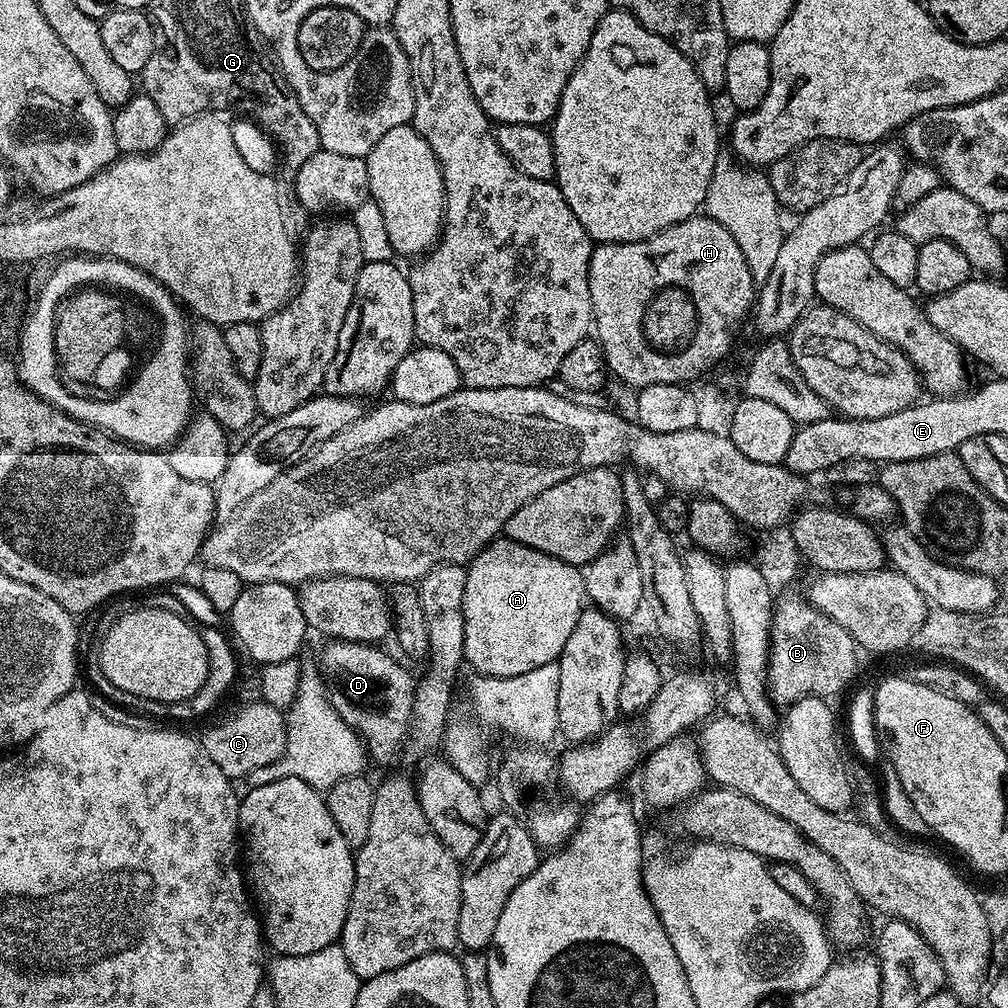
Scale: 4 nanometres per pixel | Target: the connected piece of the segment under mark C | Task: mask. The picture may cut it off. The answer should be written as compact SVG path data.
M257 702L248 704L241 712L233 714L229 720L216 724L205 736L202 743L206 754L210 754L210 762L222 770L230 778L247 778L254 770L262 766L270 766L284 752L286 746L286 716L283 711L269 704Z

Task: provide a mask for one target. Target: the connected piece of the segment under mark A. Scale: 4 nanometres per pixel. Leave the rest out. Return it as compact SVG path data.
M497 538L485 546L467 565L466 598L462 614L466 622L464 658L473 673L498 678L514 678L538 670L538 666L559 661L566 641L574 634L578 618L586 607L584 574L575 564L567 564L545 552L534 550L526 542Z

